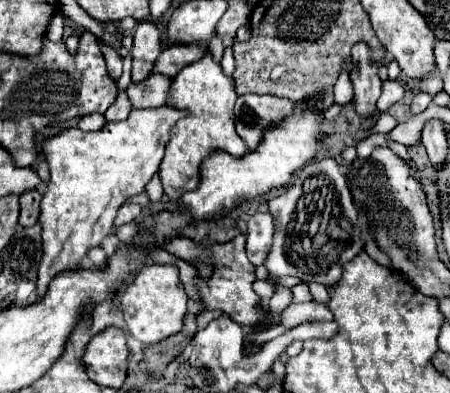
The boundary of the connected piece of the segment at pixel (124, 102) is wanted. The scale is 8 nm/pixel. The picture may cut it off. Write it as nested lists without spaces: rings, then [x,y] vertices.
[[[119,89],[115,103],[105,113],[105,119],[107,121],[119,121],[119,119],[125,119],[129,113],[131,113],[131,103],[129,103],[127,91],[125,89]]]

